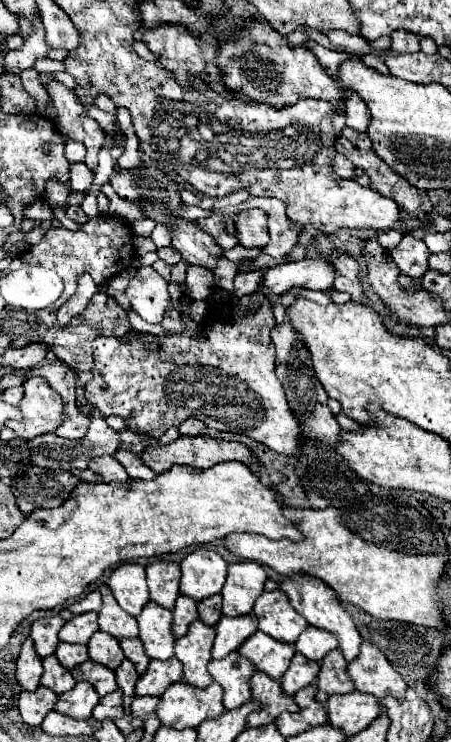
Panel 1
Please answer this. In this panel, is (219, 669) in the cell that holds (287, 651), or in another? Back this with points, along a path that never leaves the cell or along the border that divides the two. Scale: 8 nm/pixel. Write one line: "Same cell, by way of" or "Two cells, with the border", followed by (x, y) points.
Two cells, with the border (238, 650), (243, 656), (245, 656), (246, 659), (250, 660), (250, 663), (254, 664), (254, 667), (258, 668), (258, 671)

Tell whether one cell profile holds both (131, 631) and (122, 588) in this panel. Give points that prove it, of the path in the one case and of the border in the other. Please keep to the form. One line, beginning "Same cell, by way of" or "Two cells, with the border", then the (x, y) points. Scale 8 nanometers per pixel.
Two cells, with the border (104, 581), (106, 587), (109, 587), (113, 593), (114, 599), (117, 599), (122, 611), (136, 617)

